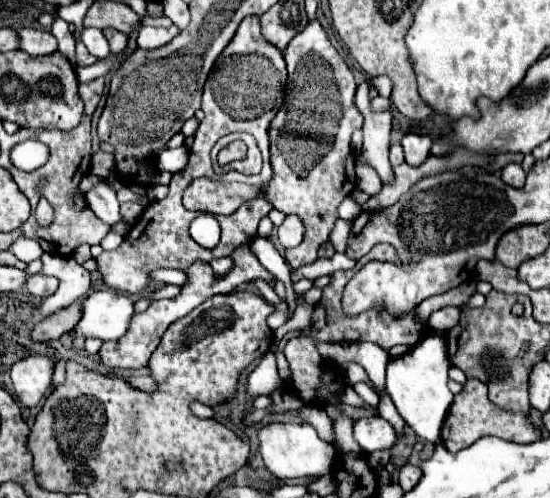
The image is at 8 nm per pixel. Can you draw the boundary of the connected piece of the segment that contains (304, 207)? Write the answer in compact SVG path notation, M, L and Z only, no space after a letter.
M312 20L284 50L288 66L288 84L284 102L274 116L270 136L270 166L272 178L264 188L246 186L240 182L218 182L196 178L184 192L182 204L186 210L202 214L232 214L250 198L266 198L282 214L296 214L306 228L300 246L286 250L284 258L290 268L302 268L316 260L318 246L328 240L328 234L338 218L336 206L356 188L356 156L352 154L350 138L356 128L362 128L362 114L354 106L356 80L330 44L318 20Z

